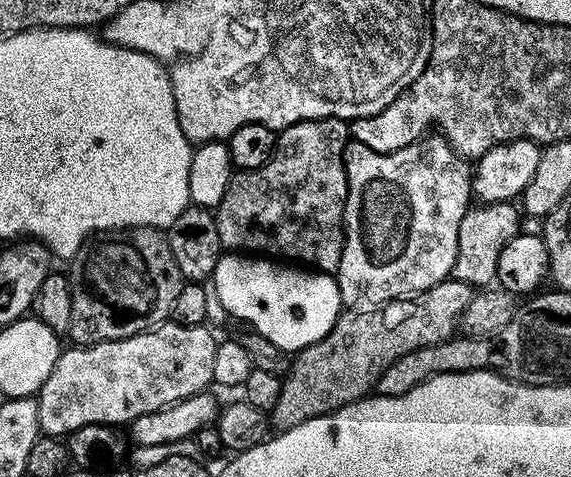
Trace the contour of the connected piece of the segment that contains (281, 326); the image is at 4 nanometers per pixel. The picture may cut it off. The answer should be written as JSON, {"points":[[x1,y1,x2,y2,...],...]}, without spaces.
{"points":[[226,252,215,267,211,284,215,291,219,291,226,314,233,316,234,313,239,320,249,324,246,326,262,333,275,343,275,347,286,351,305,349,323,339,343,312,336,276,290,267,257,255]]}

